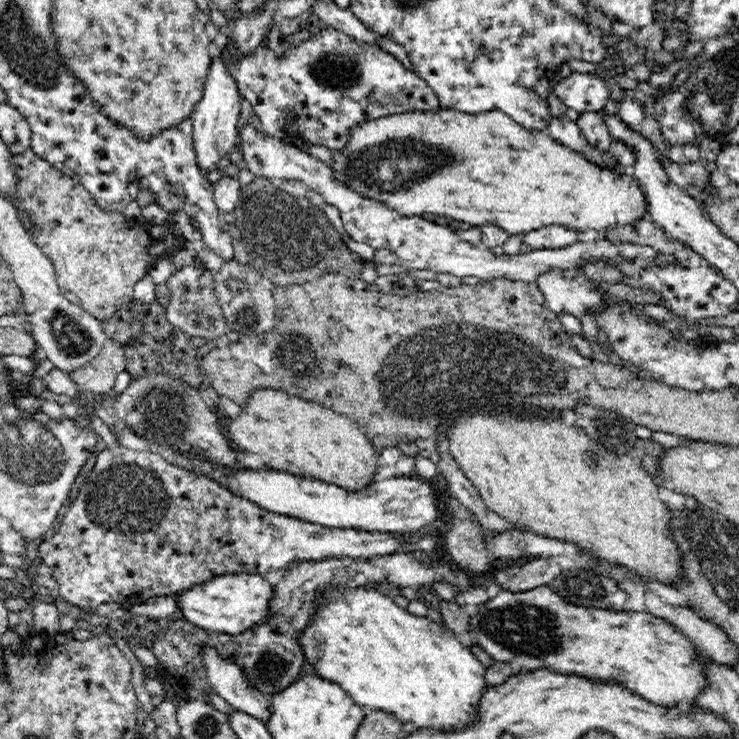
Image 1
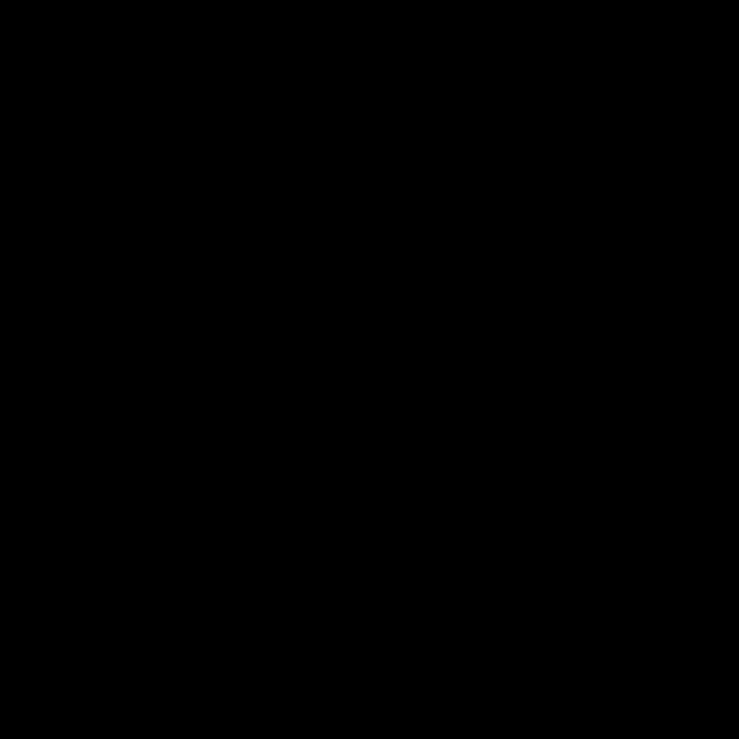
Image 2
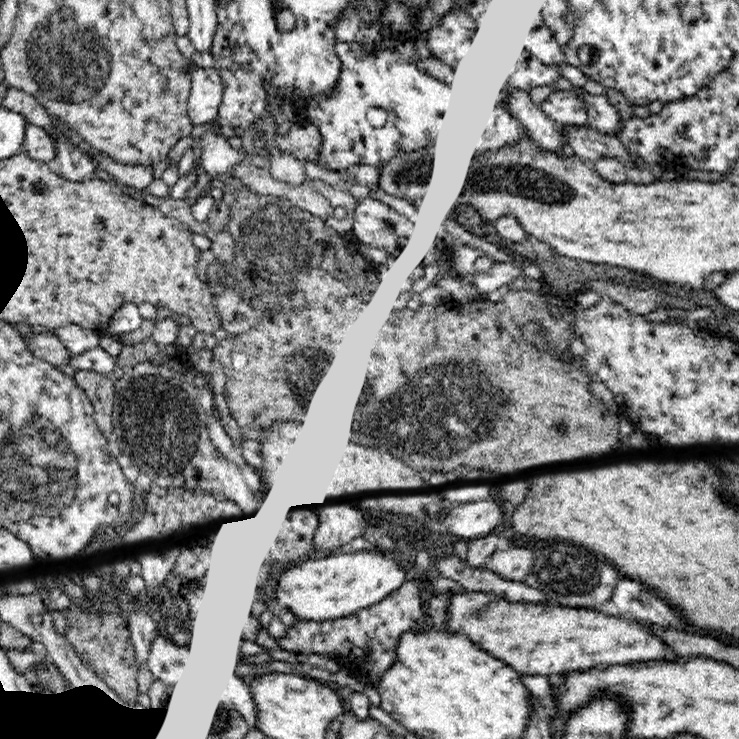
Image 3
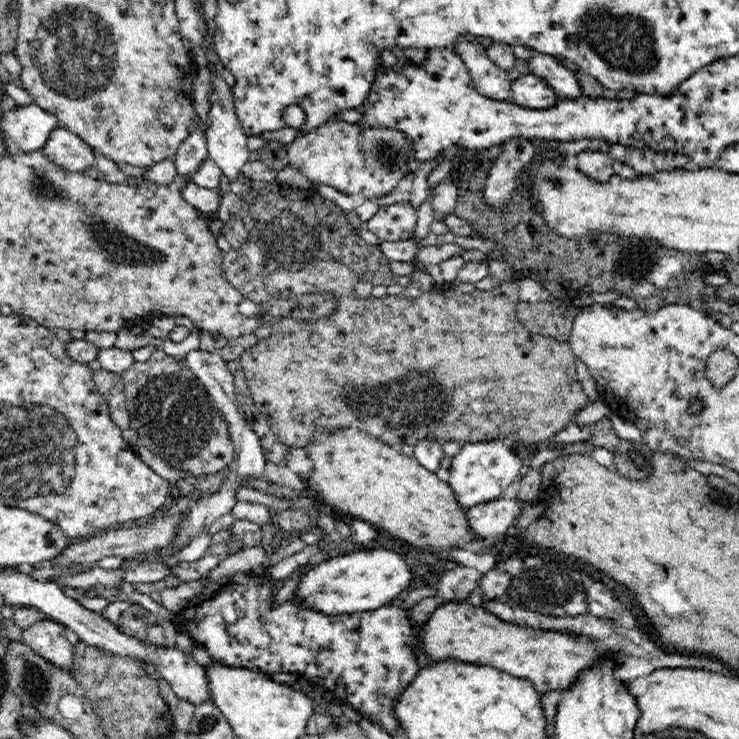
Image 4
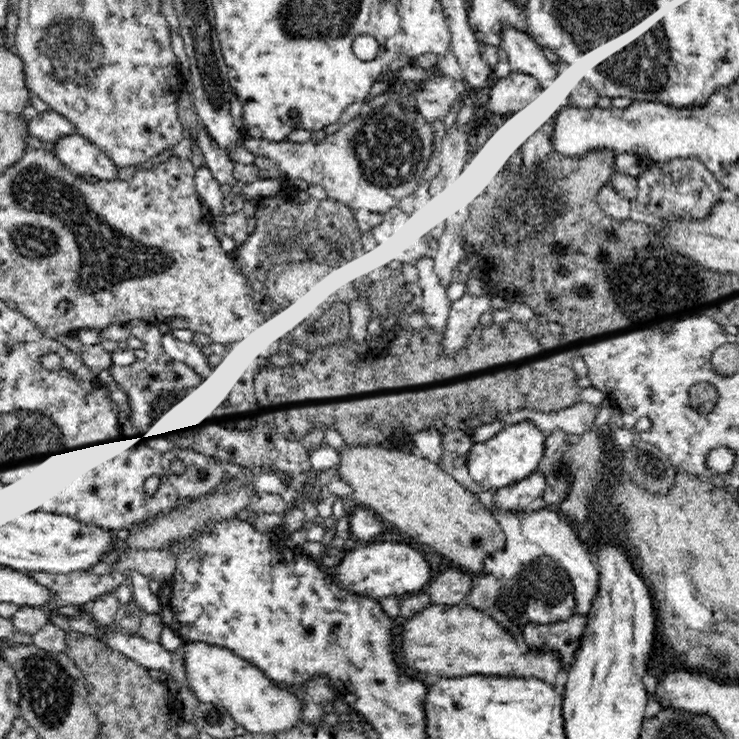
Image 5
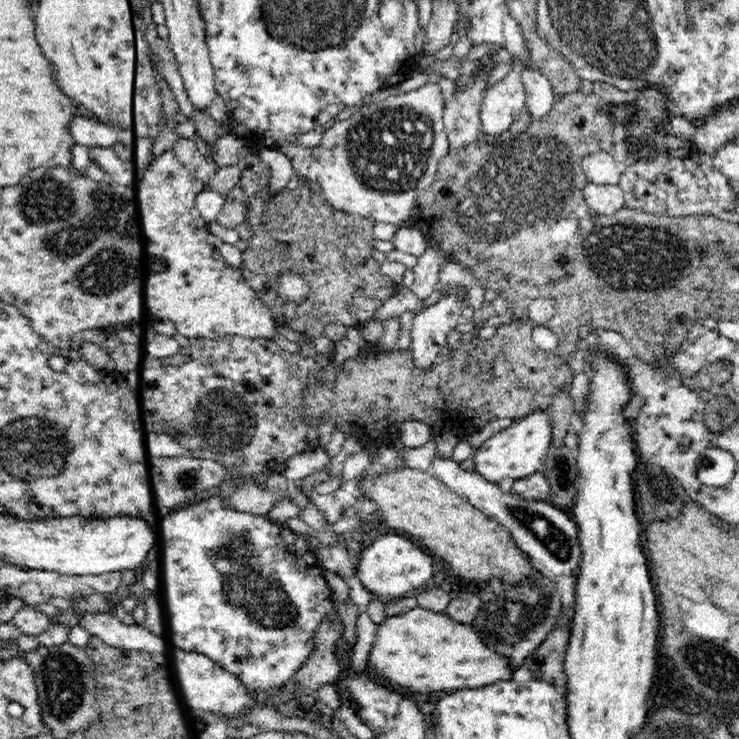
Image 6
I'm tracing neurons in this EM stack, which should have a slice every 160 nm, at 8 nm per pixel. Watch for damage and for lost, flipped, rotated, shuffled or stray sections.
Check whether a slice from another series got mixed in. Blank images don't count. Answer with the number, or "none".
none

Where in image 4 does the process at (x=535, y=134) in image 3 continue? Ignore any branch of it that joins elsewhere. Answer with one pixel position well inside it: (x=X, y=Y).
(x=490, y=80)

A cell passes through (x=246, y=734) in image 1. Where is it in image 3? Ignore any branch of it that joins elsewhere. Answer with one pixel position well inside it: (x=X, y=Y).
(x=173, y=665)

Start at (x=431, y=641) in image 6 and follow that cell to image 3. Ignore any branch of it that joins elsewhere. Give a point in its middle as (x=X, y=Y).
(x=538, y=640)

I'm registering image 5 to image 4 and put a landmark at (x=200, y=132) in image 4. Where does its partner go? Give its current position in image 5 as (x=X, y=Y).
(x=198, y=133)

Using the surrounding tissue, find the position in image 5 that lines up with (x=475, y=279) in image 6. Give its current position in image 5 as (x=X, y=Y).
(x=491, y=300)

